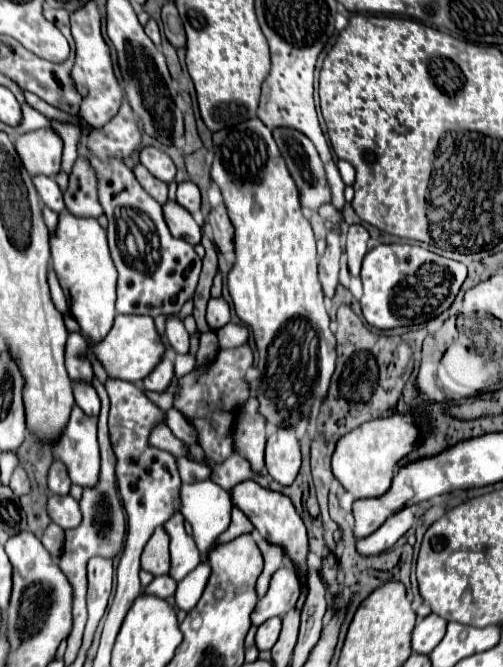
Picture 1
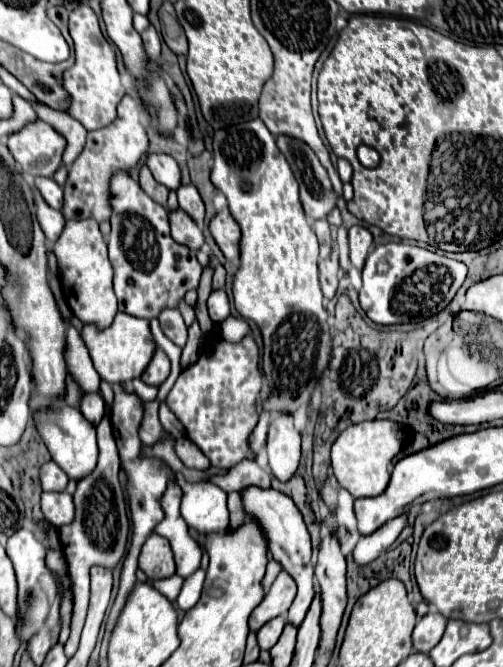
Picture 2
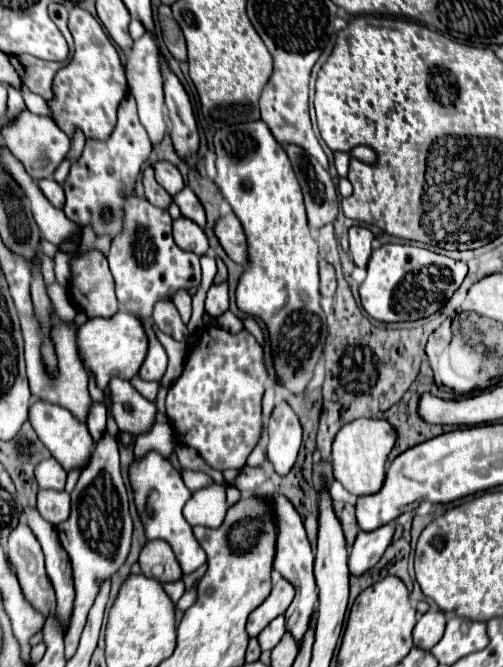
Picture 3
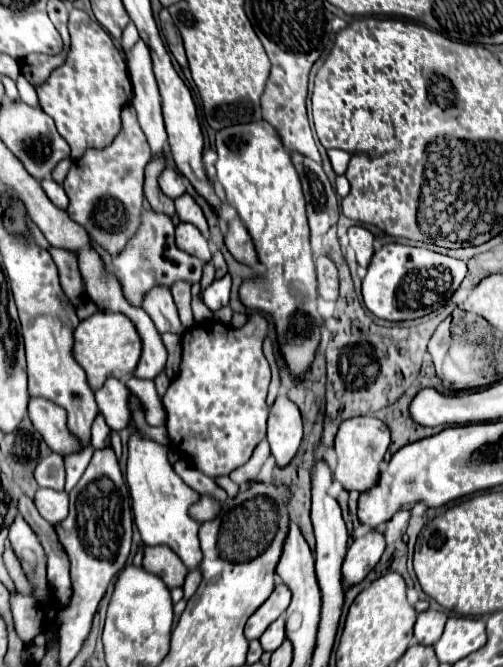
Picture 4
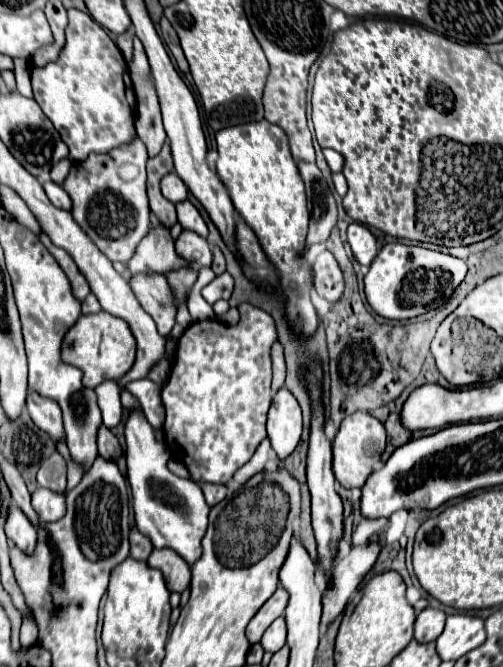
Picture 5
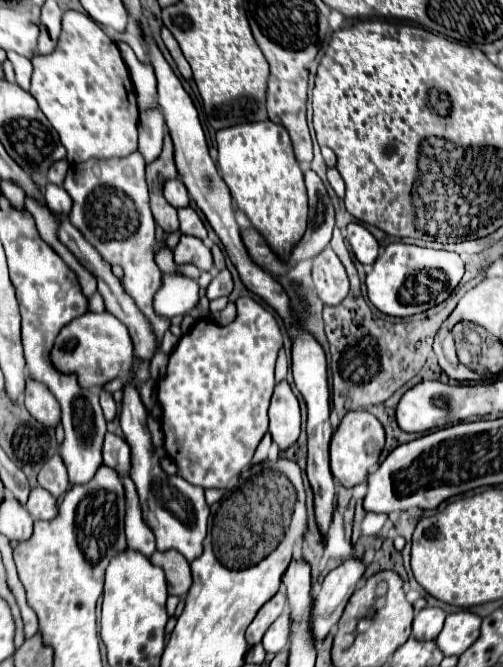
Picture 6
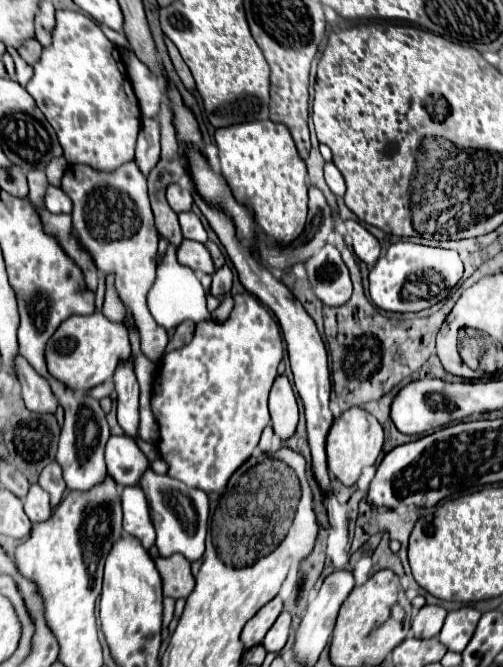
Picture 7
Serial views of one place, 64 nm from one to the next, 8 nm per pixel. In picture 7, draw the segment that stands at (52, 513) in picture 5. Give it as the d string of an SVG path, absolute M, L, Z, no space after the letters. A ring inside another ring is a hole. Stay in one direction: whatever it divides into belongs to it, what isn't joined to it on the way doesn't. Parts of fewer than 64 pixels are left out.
M32 484L26 498L24 498L24 512L30 518L32 524L44 522L50 518L50 502L48 502L48 492L44 492L38 484Z

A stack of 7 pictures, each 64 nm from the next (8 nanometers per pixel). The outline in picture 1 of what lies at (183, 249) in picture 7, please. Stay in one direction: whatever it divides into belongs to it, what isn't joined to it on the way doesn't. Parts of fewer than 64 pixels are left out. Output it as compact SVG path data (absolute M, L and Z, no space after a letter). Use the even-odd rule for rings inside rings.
M166 202L164 206L164 218L166 218L166 224L172 232L174 238L182 238L190 244L200 244L202 240L202 230L200 226L194 222L192 214L188 214L184 208L180 208L180 204L176 202Z

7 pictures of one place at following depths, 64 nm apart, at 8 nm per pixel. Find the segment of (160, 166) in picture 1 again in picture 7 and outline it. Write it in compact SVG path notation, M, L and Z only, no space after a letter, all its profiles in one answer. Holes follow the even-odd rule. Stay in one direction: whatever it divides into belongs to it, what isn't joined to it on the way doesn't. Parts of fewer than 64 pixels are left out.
M170 184L168 192L166 192L166 198L168 198L170 208L172 208L176 214L192 210L192 204L194 204L192 192L190 192L188 188L182 188L180 184Z

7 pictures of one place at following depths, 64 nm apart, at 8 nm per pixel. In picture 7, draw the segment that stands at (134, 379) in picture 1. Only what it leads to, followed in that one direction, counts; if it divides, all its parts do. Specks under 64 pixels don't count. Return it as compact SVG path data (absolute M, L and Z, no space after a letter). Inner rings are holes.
M102 312L90 316L70 316L46 344L46 368L52 378L72 390L90 390L112 378L120 358L130 356L128 332L122 324L110 322Z

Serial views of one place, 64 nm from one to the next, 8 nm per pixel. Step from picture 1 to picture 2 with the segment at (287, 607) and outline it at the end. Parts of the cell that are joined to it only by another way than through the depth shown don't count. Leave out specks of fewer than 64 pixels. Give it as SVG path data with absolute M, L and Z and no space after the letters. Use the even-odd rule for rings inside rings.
M280 572L276 576L272 588L268 590L266 598L250 614L250 622L248 622L250 630L258 632L268 620L284 614L290 608L294 596L296 596L296 584L294 584L294 580L286 572Z

